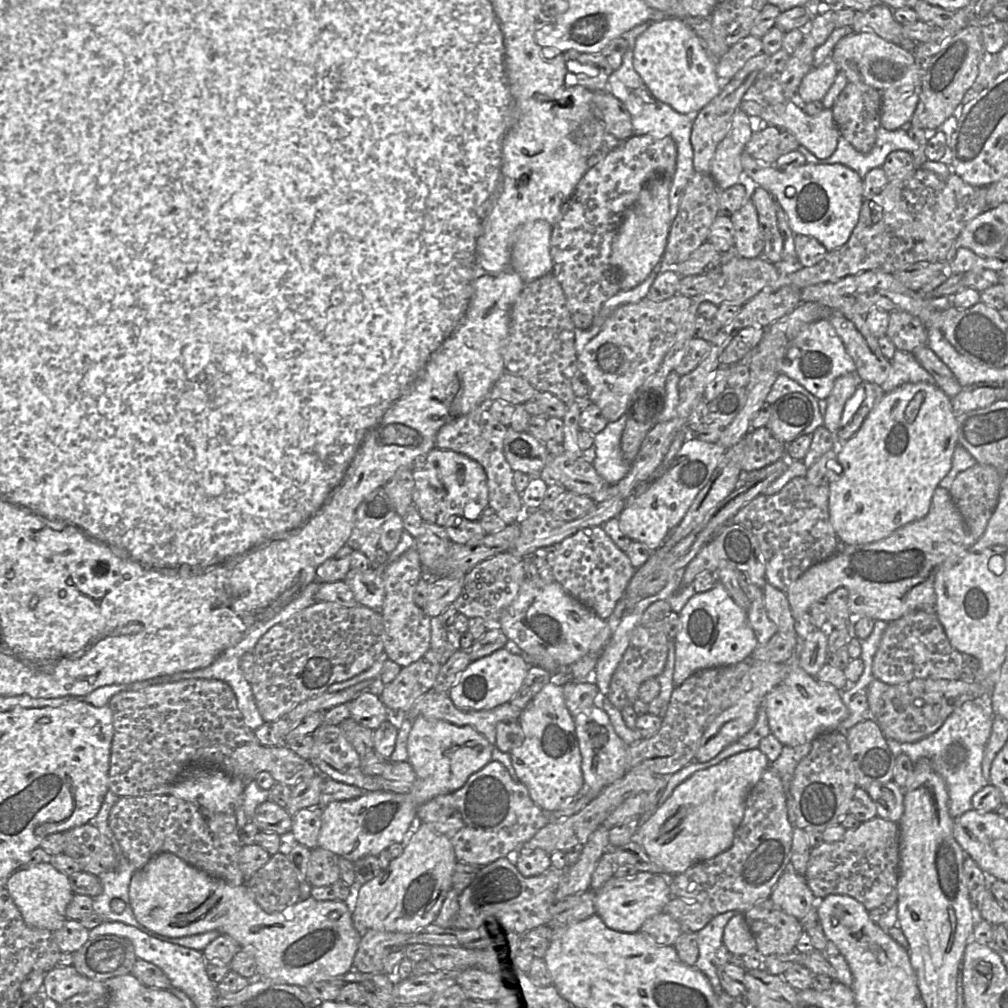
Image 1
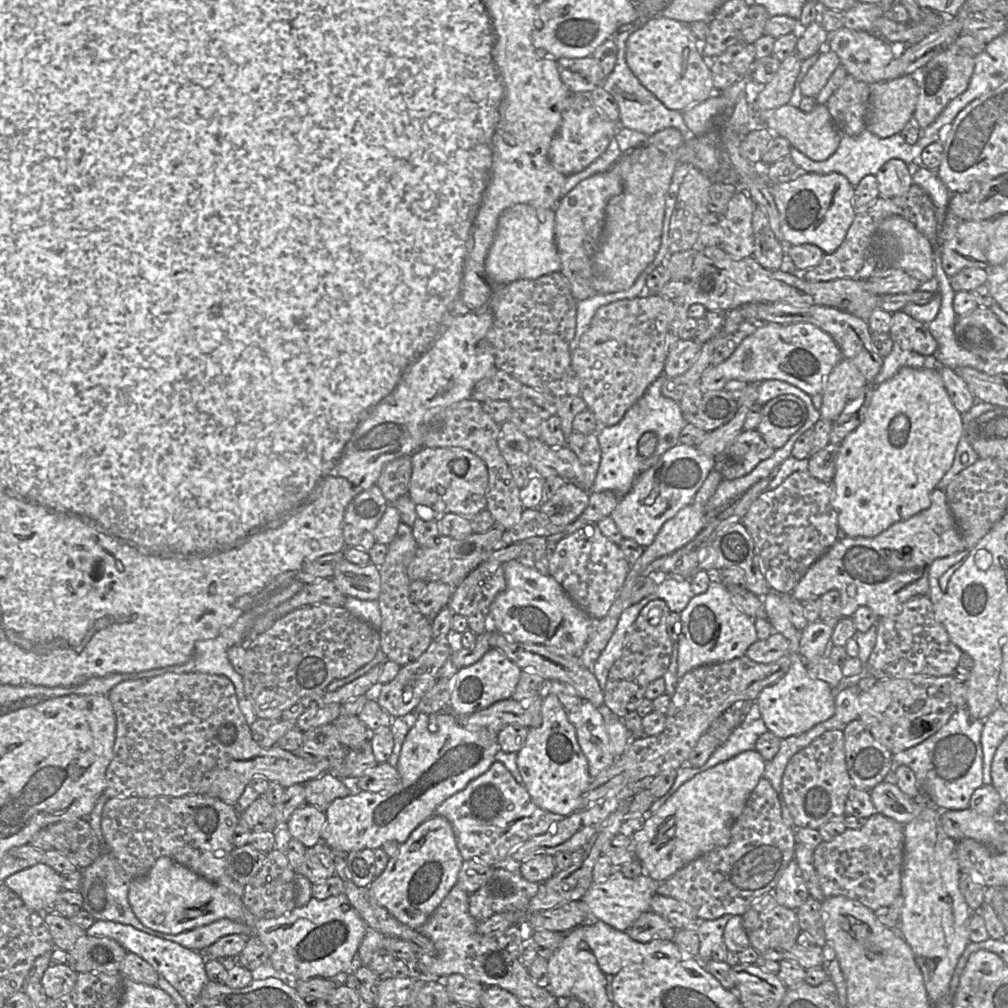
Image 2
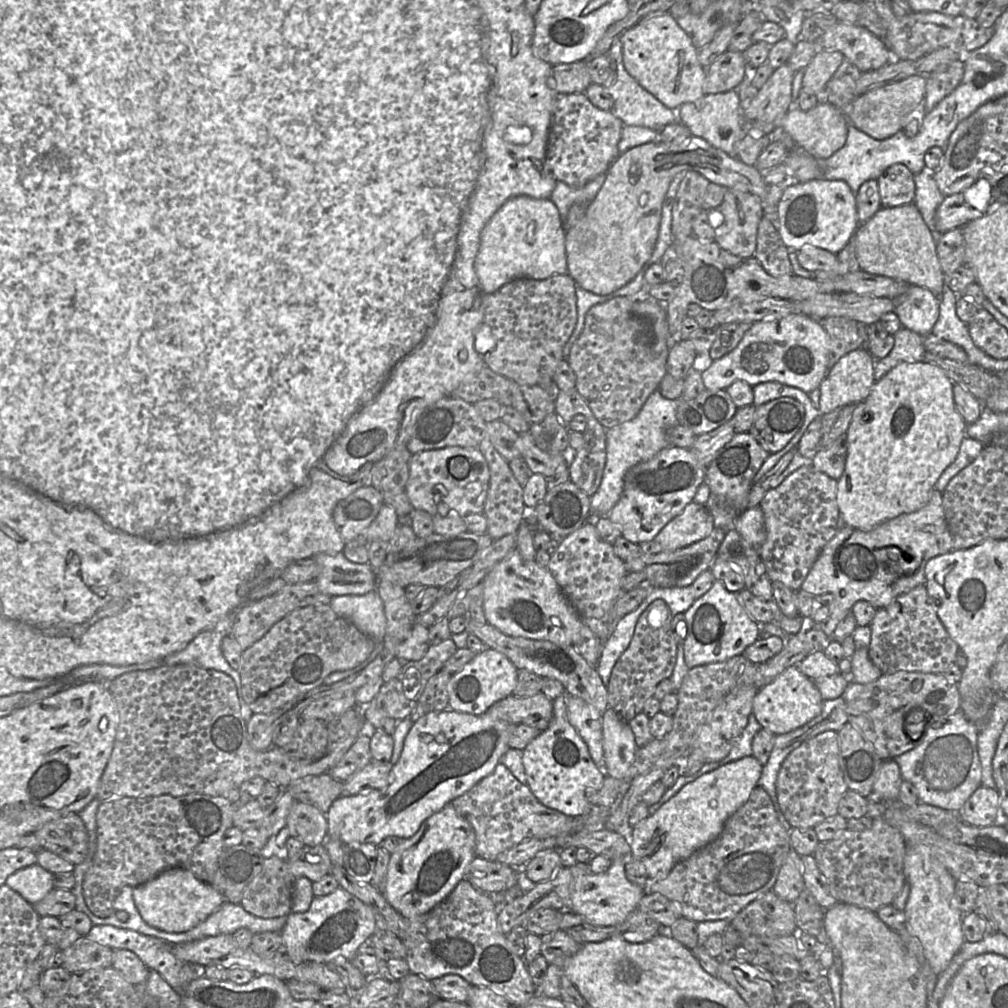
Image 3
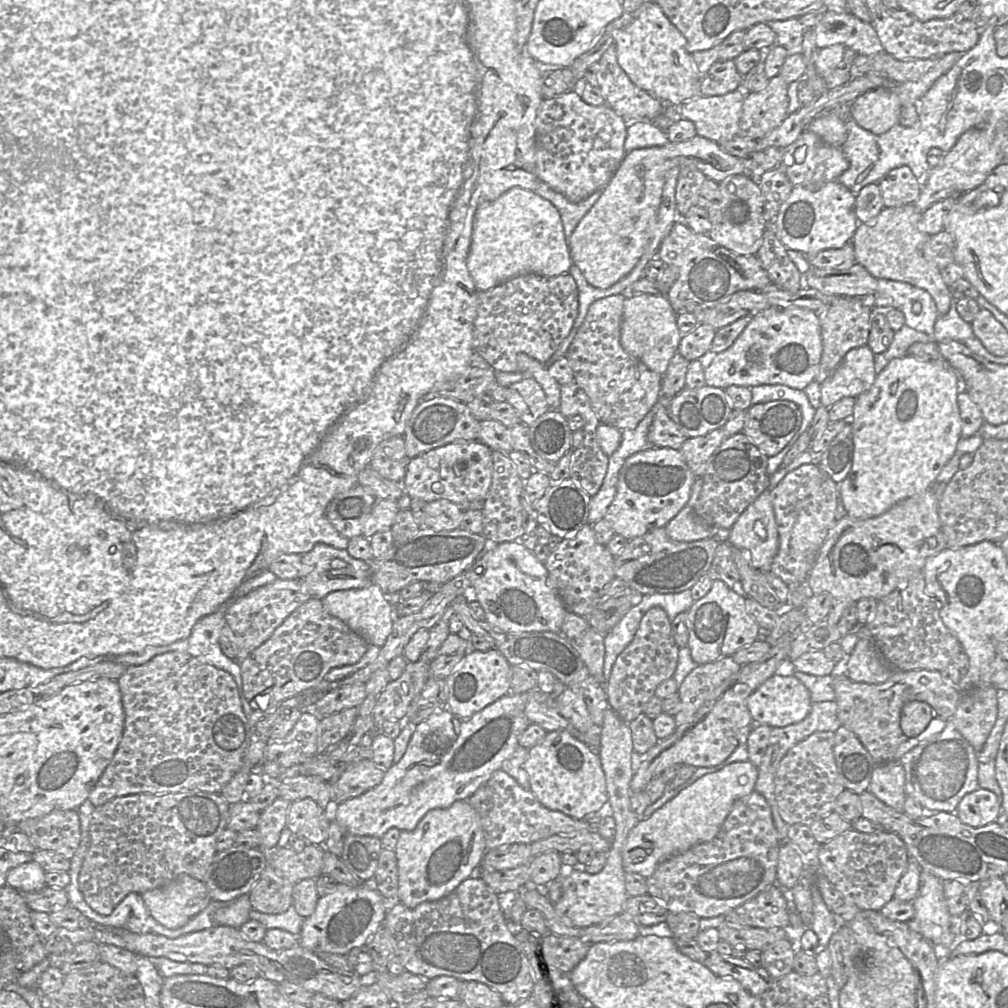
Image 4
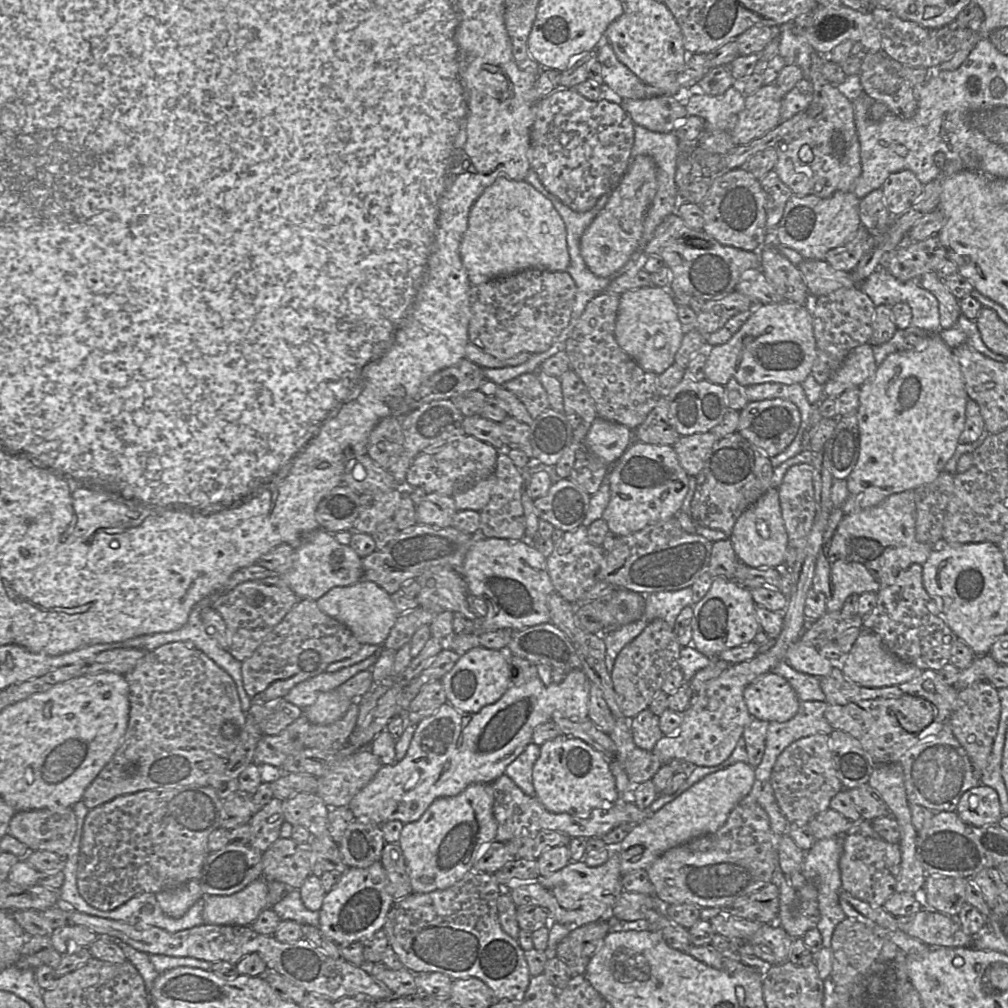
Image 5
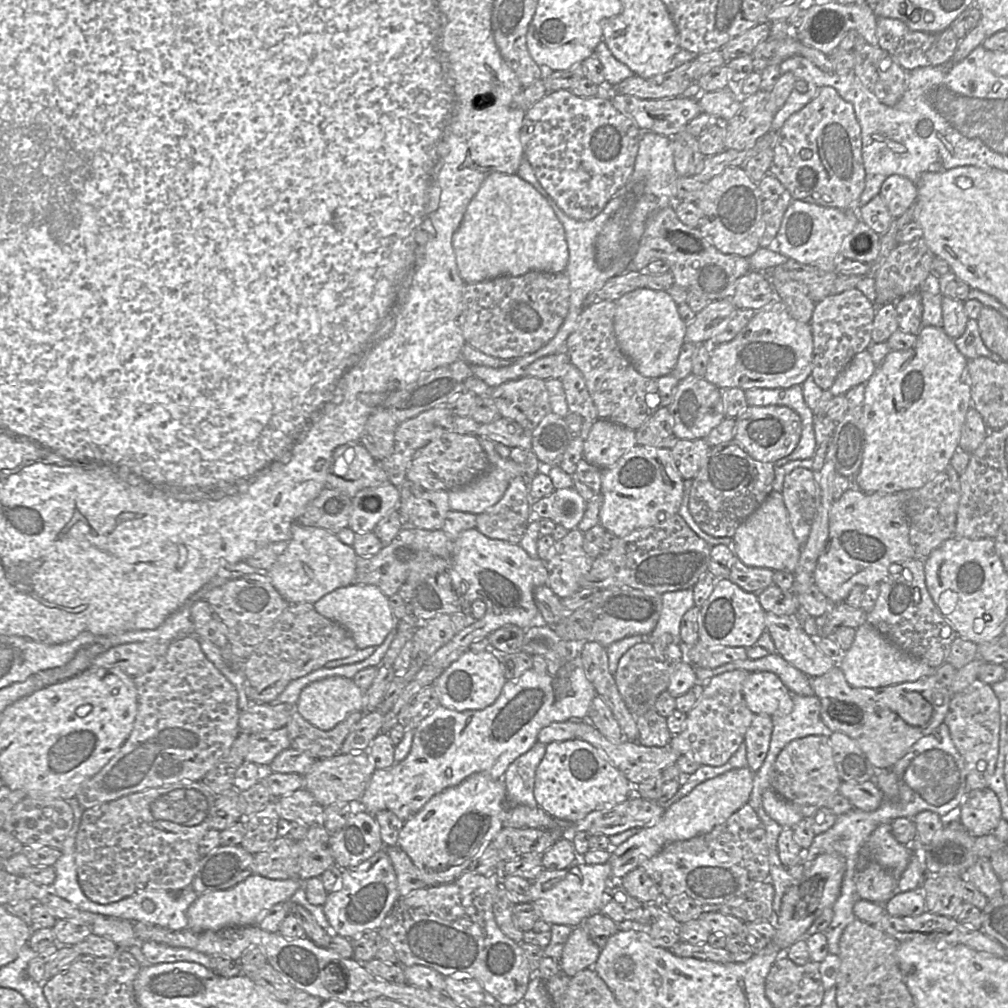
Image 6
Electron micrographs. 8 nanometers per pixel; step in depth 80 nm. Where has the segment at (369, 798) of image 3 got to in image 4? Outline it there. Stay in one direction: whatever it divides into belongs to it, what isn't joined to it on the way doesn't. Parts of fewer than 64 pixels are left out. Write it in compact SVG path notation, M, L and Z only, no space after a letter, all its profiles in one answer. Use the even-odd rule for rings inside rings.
M508 693L471 717L460 717L447 709L436 710L415 727L406 751L399 762L392 764L382 781L363 794L336 805L331 812L347 834L381 838L390 828L414 830L419 821L432 809L447 808L455 801L470 797L502 763L519 747L518 739L531 724L524 709L529 693Z

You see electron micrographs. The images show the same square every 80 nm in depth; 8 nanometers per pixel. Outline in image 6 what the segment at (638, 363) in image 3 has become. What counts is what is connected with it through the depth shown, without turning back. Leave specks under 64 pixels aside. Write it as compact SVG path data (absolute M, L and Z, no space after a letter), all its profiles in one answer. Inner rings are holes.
M600 300L585 306L563 350L582 373L599 418L638 429L660 405L657 378L640 374L622 353L614 331L616 302Z

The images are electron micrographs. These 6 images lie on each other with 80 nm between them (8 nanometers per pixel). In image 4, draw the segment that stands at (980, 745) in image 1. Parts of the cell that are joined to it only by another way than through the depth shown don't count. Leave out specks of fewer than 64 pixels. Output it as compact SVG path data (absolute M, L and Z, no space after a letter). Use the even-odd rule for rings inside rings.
M954 719L944 729L912 748L899 759L905 770L905 793L918 801L927 812L955 812L961 799L977 790L977 752L958 731Z

